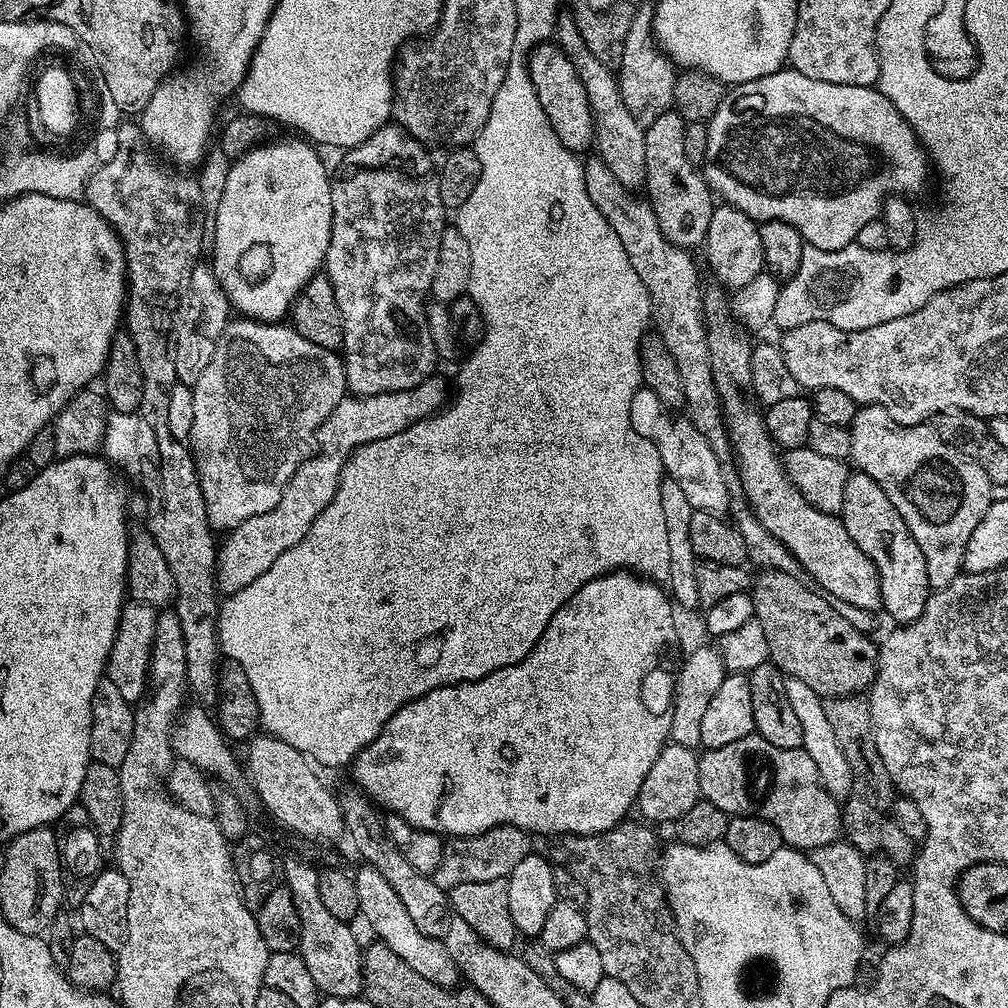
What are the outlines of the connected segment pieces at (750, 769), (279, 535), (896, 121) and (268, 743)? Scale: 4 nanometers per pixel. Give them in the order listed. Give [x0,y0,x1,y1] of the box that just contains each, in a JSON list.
[[698,735,842,850],[218,379,450,594],[702,66,930,252],[246,734,345,840]]

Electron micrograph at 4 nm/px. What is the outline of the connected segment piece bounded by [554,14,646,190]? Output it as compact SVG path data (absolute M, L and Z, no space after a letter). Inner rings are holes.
M564 14L557 19L554 40L559 44L562 54L570 58L574 71L578 73L582 87L586 90L586 98L590 98L590 110L596 131L594 148L595 151L600 151L597 152L599 160L607 166L610 174L614 174L614 178L618 178L618 182L622 182L622 186L633 190L643 189L646 182L644 128L636 121L634 114L626 110L626 102L622 102L617 73L609 65L594 58L594 54L590 54L590 49L586 47L586 42L571 15Z

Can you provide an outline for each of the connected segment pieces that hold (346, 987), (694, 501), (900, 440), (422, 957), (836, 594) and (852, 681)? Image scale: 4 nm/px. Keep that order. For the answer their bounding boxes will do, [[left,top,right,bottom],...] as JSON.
[[282,856,364,1000],[632,386,728,517],[848,404,992,589],[354,866,458,989],[704,287,882,613],[750,568,877,698]]

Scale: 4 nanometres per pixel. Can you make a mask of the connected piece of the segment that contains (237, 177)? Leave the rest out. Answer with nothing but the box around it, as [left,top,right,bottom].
[210,139,332,322]

